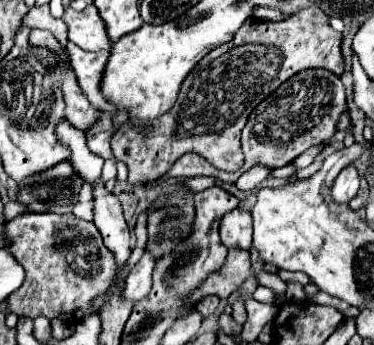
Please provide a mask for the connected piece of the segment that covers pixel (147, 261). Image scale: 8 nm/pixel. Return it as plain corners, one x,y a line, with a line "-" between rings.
144,252
140,262
130,270
130,274
126,278
126,288
124,288
124,296
128,300
138,302
140,298
144,298
150,292
154,264
156,264
156,256
150,252

